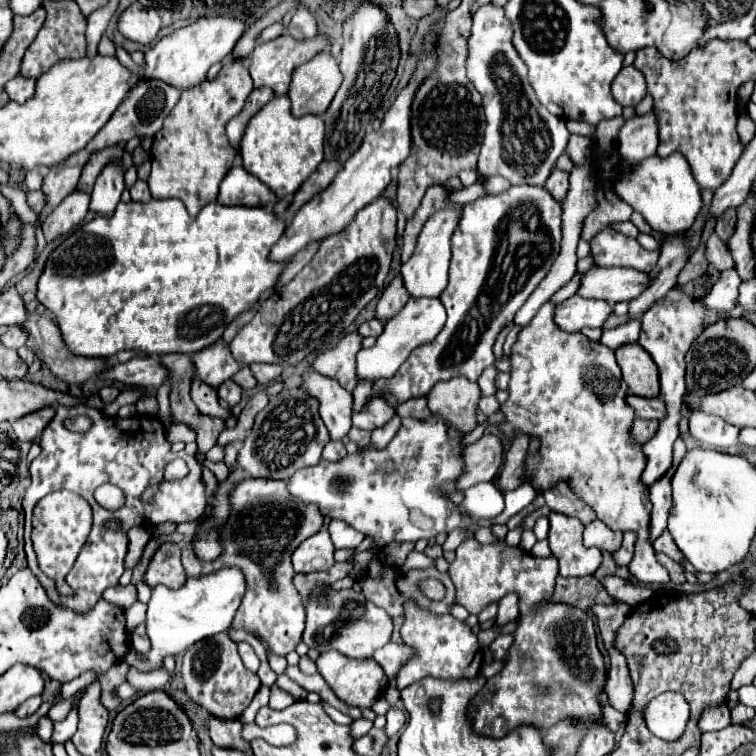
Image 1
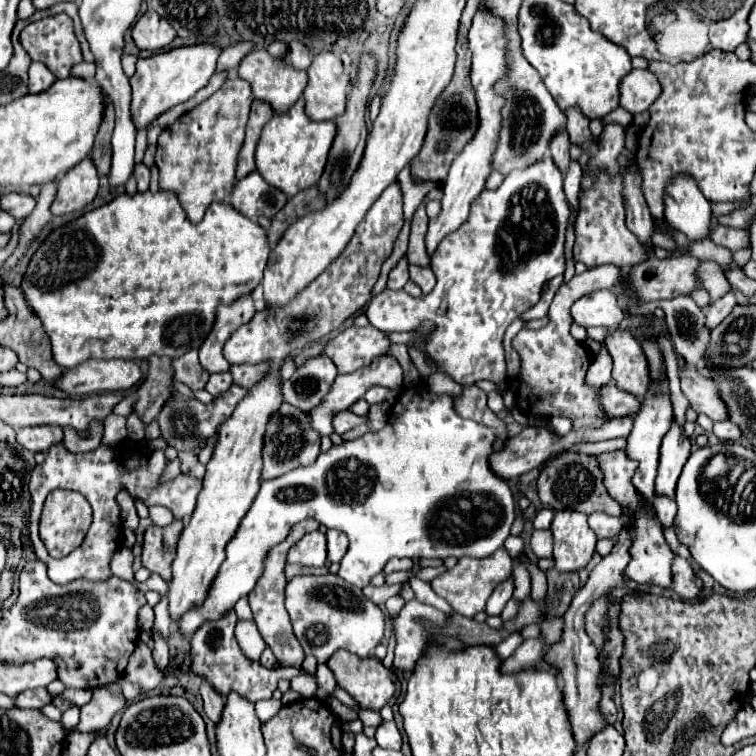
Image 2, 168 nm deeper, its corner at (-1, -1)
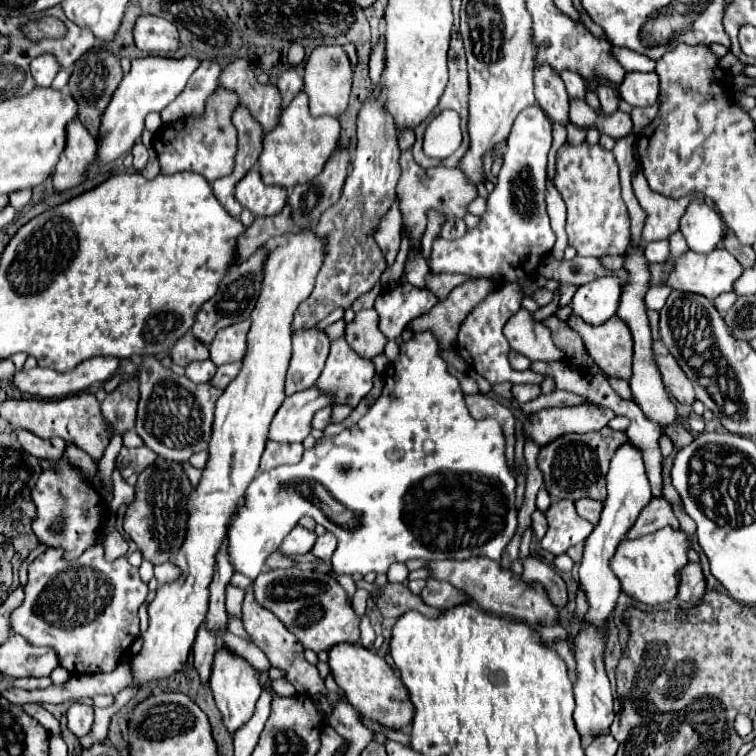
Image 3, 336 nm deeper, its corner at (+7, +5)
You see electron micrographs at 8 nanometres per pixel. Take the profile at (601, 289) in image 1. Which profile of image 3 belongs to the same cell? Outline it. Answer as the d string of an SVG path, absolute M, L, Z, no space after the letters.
M723 248L707 254L707 256L699 256L697 252L687 252L681 258L669 258L673 262L673 272L669 274L667 286L675 288L675 290L685 290L685 292L695 292L701 294L709 300L715 300L719 294L723 292L731 292L735 280L743 274L743 266Z

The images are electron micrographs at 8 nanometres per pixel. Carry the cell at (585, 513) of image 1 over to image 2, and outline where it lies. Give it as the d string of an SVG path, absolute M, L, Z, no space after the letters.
M561 454L559 458L547 462L547 468L539 474L537 490L539 498L545 506L553 510L579 510L583 514L605 512L611 516L621 516L621 508L615 500L609 498L599 468L595 466L595 456L585 454Z

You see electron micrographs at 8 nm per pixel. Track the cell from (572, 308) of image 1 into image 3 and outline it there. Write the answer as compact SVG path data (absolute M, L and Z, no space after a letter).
M615 276L597 278L579 286L573 296L573 312L587 324L603 324L617 314L621 300L621 282Z

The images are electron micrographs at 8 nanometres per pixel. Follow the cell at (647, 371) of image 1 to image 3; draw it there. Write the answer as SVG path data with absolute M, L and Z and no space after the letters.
M571 314L567 324L579 332L587 354L607 376L623 380L631 378L633 336L621 318L613 316L601 326L591 326Z

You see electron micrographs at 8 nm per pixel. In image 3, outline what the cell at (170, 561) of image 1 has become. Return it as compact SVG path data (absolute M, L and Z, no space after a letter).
M157 458L153 466L147 466L137 476L135 500L127 506L123 528L127 536L139 546L143 558L151 564L157 566L173 560L173 556L181 548L187 532L187 500L191 492L193 486L179 462Z

